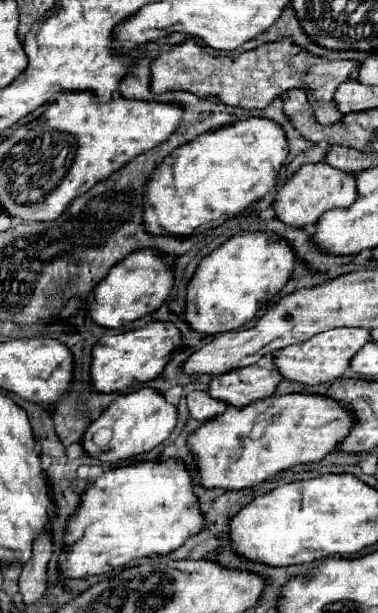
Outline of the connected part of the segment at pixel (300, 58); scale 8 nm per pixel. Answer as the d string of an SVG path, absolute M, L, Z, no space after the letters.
M289 37L265 43L259 49L247 51L239 57L209 55L205 45L197 43L195 39L187 39L177 47L163 47L161 55L151 63L151 91L165 93L169 89L187 89L199 97L213 95L233 107L265 109L275 97L281 97L289 89L301 87L307 89L309 103L313 105L319 123L325 125L343 119L343 113L337 111L337 105L333 101L333 93L341 83L349 81L351 73L357 69L357 61L327 61L301 49Z

